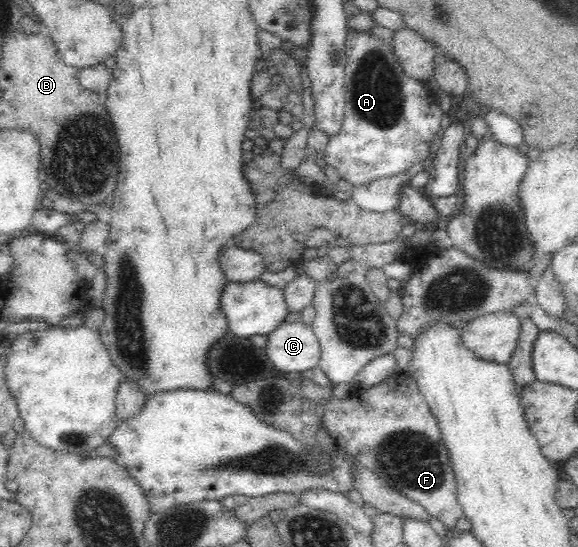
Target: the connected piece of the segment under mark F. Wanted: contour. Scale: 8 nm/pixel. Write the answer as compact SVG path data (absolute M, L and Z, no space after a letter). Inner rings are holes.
M391 375L383 382L361 390L353 390L351 387L349 396L345 398L336 398L331 394L326 400L320 424L335 440L337 447L355 456L361 467L371 471L390 488L419 502L429 516L441 521L447 529L455 528L457 521L464 516L458 502L458 487L449 451L443 446L442 432L411 377Z

